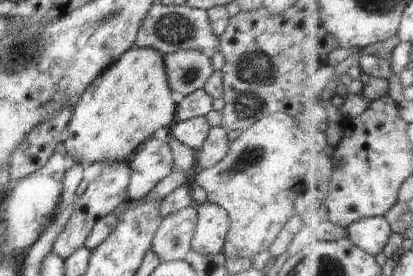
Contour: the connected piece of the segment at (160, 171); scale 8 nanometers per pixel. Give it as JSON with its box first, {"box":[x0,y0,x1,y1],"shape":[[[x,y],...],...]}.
{"box":[127,137,173,200],"shape":[[[152,137],[135,150],[127,164],[131,170],[127,199],[140,200],[173,172],[172,151],[165,142]]]}

